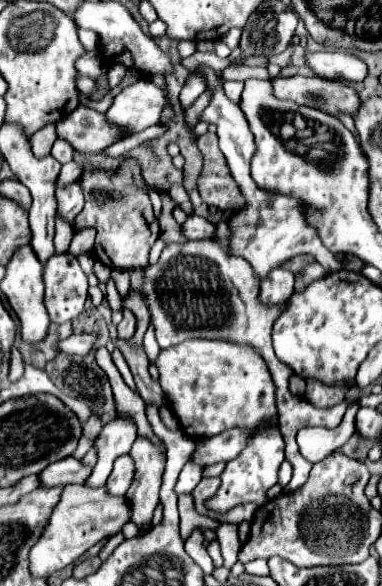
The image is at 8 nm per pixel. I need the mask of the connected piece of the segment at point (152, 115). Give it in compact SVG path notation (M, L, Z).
M140 79L120 91L114 105L106 111L106 117L122 129L136 133L150 125L158 125L166 103L168 97L162 87L154 85L150 79Z

